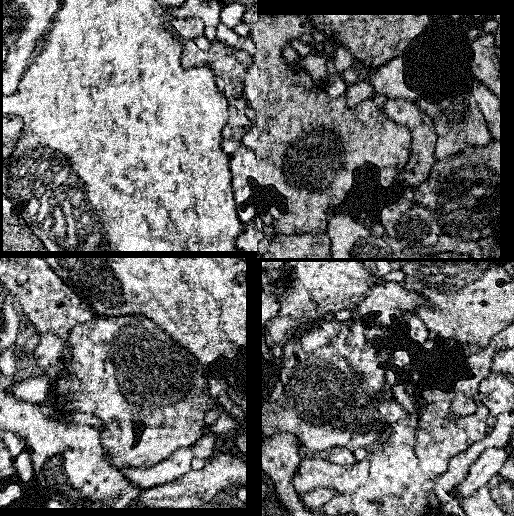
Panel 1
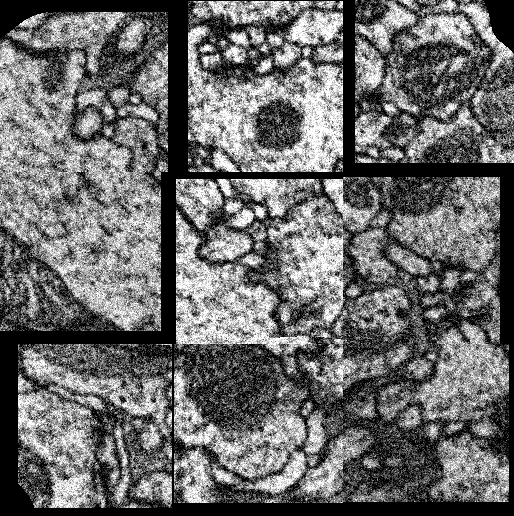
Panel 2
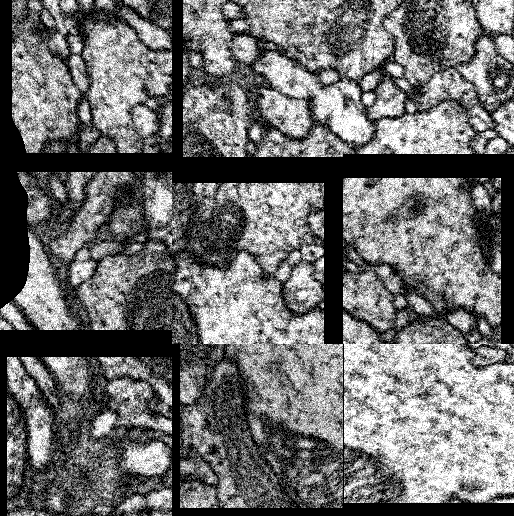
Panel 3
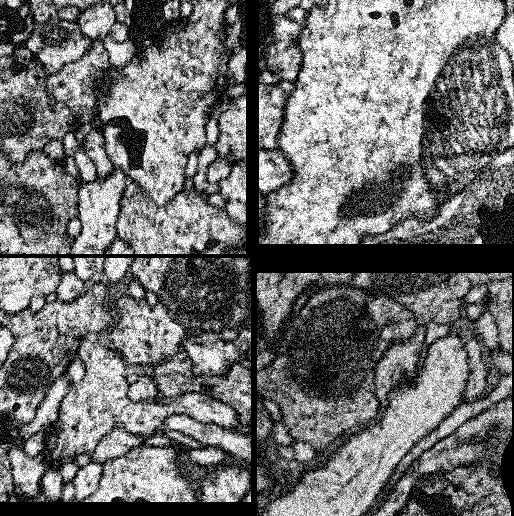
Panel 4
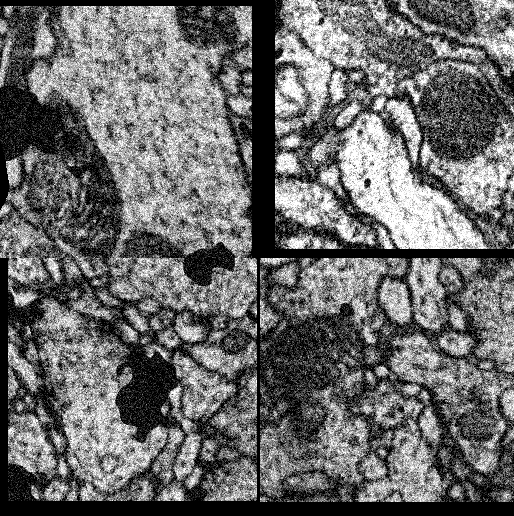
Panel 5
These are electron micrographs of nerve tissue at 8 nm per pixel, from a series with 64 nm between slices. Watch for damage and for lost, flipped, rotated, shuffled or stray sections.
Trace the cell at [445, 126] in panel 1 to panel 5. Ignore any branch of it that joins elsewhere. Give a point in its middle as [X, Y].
[231, 353]

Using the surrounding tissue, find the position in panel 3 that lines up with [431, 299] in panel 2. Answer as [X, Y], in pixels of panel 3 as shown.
[215, 52]

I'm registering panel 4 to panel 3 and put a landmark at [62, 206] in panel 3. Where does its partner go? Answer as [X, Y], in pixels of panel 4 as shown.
[232, 448]

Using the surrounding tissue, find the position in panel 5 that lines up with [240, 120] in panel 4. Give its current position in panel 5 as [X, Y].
[33, 441]

